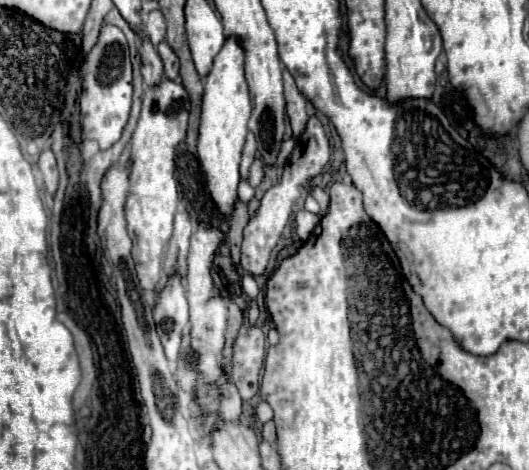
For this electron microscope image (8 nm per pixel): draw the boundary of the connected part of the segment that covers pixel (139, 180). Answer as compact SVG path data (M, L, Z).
M162 80L158 86L146 90L142 112L132 136L130 146L132 174L130 174L130 194L126 200L126 222L128 222L128 234L132 238L132 258L136 262L140 286L144 290L156 290L162 274L162 256L172 236L172 224L178 206L174 156L176 146L186 140L188 112L190 112L190 100L184 86L170 80Z

